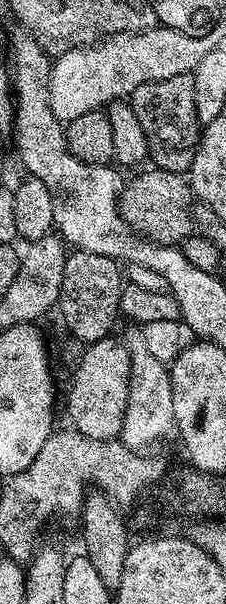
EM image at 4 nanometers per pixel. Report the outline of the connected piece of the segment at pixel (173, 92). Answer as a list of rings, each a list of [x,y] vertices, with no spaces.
[[[190,74],[168,76],[168,80],[156,80],[140,84],[128,99],[140,128],[144,128],[148,158],[157,169],[185,175],[198,151],[200,123],[196,116],[196,88]]]

